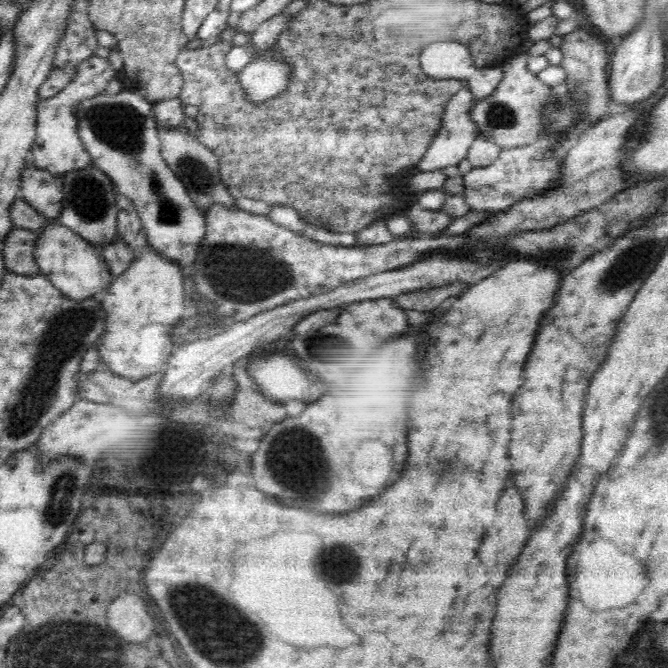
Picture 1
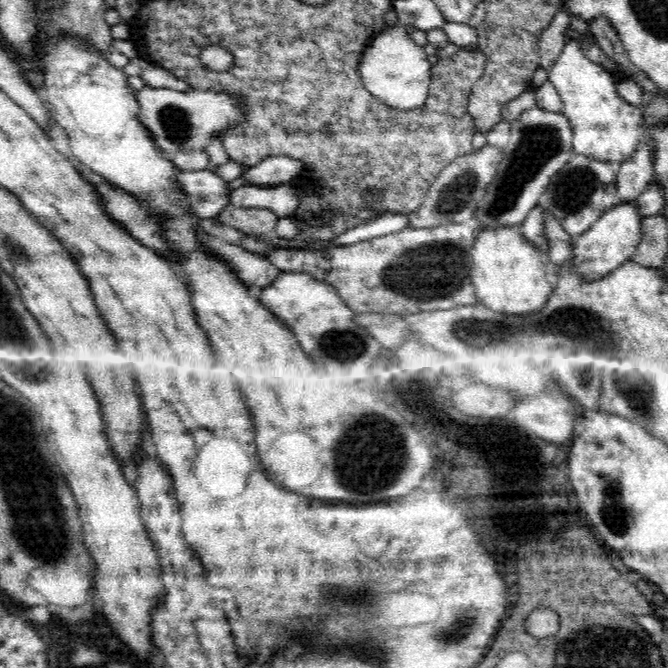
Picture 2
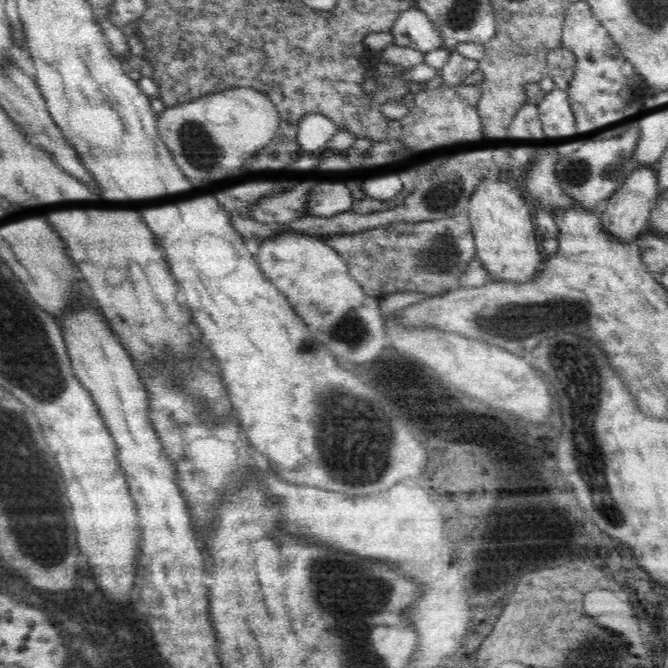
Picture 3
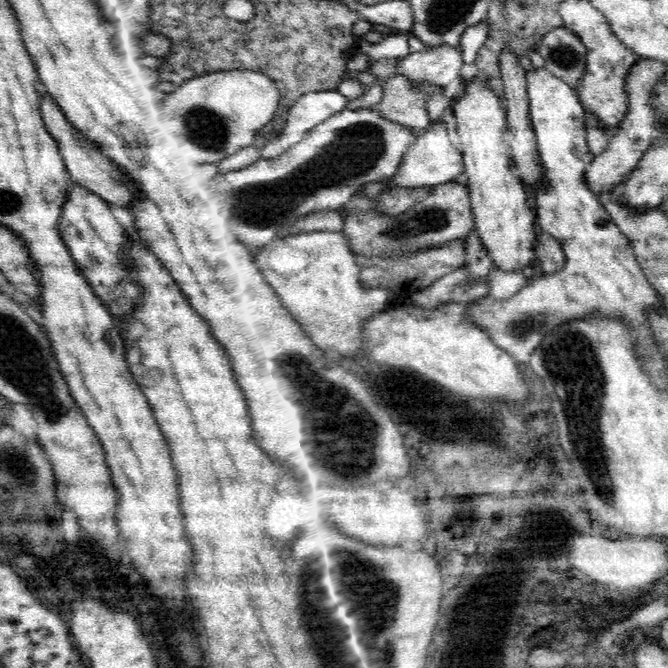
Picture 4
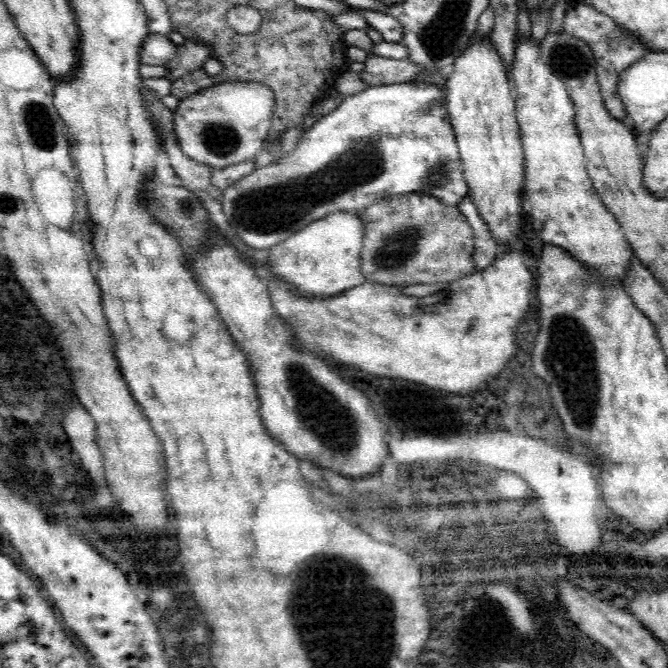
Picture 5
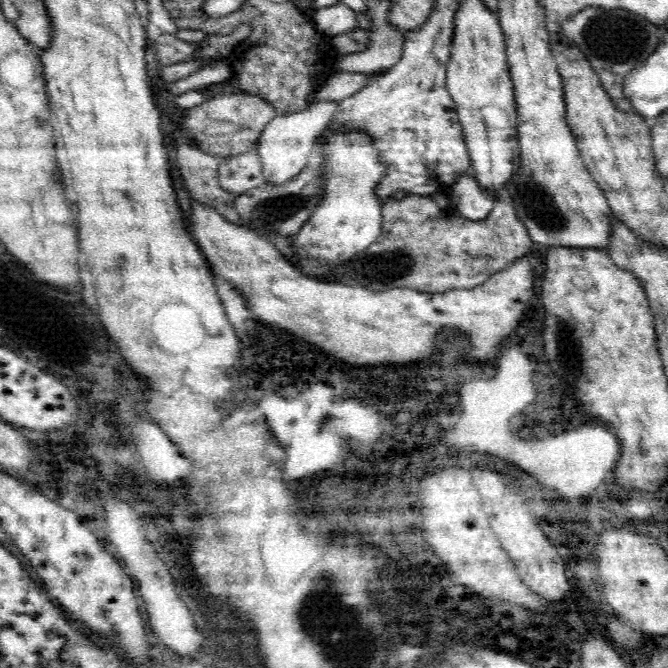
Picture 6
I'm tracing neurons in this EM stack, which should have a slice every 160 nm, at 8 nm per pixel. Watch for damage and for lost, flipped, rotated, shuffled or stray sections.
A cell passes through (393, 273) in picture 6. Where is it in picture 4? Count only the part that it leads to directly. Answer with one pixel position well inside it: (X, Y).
(447, 214)

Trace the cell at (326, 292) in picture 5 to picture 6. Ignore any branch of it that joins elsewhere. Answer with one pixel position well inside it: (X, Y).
(349, 219)

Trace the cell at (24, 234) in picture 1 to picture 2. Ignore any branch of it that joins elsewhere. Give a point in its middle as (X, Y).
(653, 252)

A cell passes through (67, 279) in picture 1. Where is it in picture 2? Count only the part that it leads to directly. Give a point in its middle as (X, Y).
(612, 241)

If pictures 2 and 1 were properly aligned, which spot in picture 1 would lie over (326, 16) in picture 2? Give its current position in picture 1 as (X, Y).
(336, 16)

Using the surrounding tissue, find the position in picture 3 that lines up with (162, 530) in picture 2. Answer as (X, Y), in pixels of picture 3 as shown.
(156, 525)

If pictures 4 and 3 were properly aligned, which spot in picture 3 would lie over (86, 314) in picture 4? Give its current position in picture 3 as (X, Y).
(82, 298)

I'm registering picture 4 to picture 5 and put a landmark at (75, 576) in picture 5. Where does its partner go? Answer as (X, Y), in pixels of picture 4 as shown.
(77, 581)

